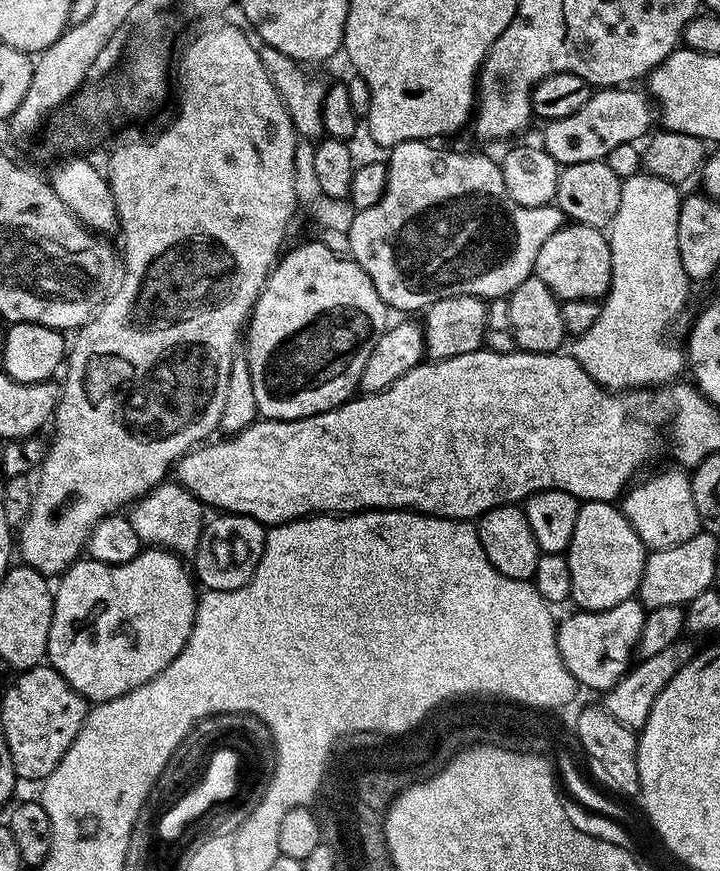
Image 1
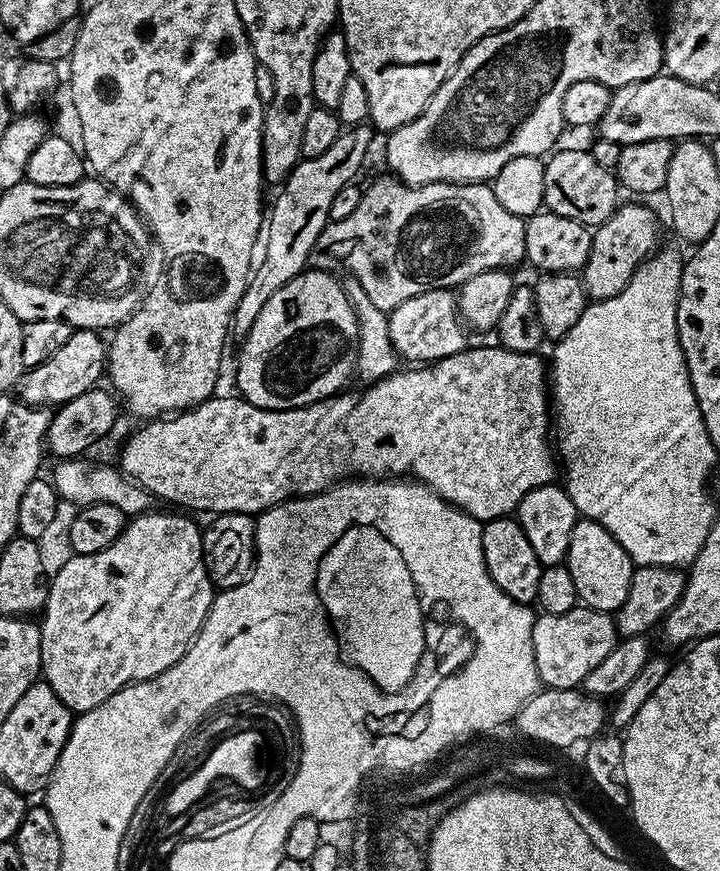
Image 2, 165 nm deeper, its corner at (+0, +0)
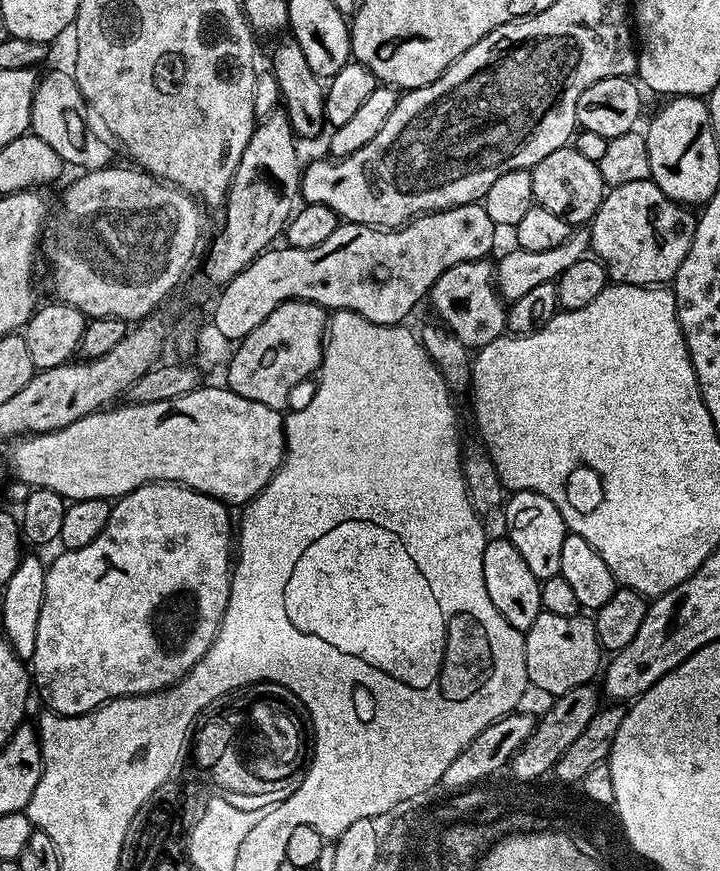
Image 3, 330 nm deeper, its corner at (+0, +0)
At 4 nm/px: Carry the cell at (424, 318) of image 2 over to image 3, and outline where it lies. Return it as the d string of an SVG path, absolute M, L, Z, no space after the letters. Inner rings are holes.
M491 259L471 260L470 262L458 262L458 266L450 266L438 282L434 282L430 293L432 308L436 311L435 319L443 324L460 339L469 350L479 350L490 342L494 342L499 336L505 335L508 326L508 314L505 301L502 299L494 279L494 264Z

